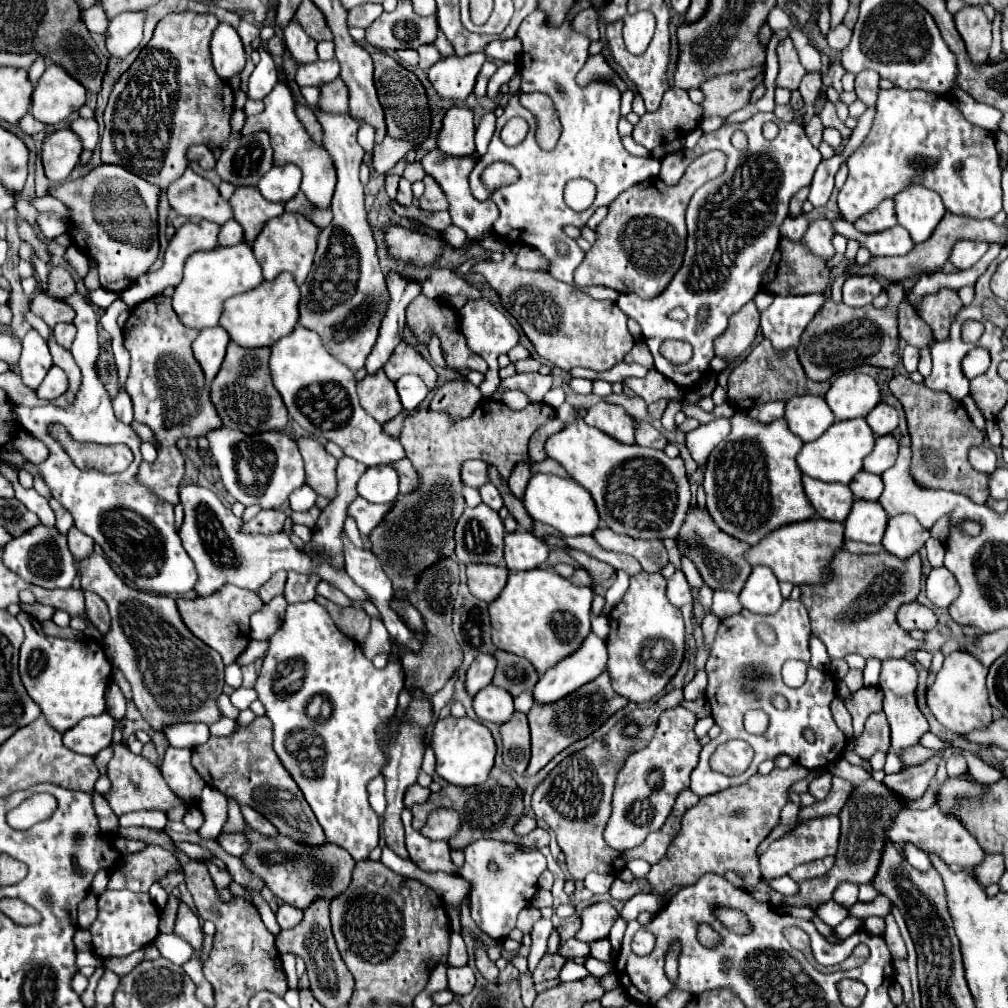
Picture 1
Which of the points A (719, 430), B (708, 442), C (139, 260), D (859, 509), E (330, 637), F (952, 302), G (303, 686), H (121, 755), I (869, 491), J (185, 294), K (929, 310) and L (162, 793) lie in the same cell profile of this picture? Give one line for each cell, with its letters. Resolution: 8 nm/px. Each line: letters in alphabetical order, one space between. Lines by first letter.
A B
C
D
E G
F K
H L
I
J

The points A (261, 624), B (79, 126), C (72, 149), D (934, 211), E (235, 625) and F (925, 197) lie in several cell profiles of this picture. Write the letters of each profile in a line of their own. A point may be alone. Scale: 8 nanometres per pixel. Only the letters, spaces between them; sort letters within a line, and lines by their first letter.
A
B
C
D F
E

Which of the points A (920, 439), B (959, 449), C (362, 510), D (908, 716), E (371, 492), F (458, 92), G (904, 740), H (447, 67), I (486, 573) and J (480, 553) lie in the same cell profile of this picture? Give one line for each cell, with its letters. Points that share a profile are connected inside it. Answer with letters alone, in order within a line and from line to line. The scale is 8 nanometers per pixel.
A B
C
D G
E
F H
I
J

